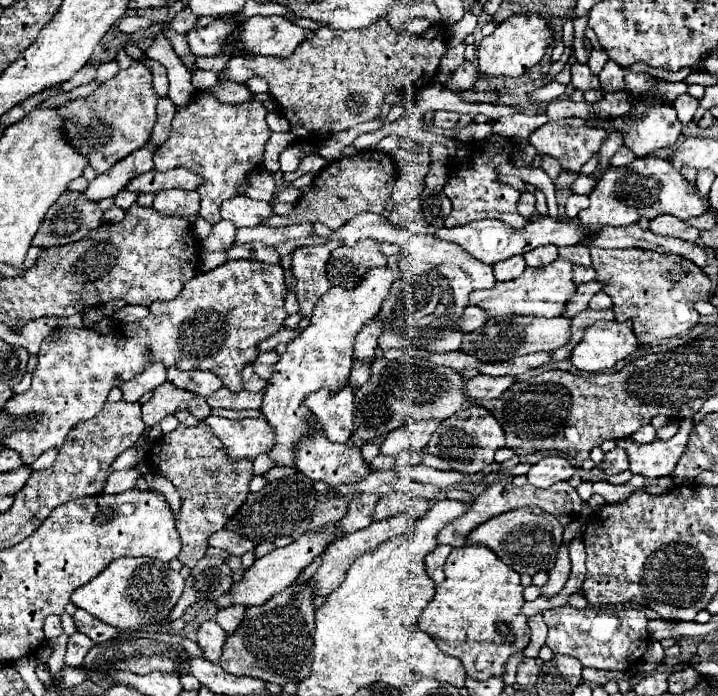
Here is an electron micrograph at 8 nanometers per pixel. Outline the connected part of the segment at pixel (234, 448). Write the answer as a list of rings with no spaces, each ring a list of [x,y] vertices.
[[[210,415],[204,419],[208,425],[212,425],[214,435],[222,441],[228,457],[232,461],[254,461],[258,455],[268,453],[274,443],[274,429],[268,425],[264,417],[258,419],[224,419]]]

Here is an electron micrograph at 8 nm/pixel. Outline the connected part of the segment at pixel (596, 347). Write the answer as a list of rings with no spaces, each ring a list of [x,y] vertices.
[[[598,321],[584,329],[584,341],[572,351],[570,363],[586,373],[612,369],[618,361],[638,351],[640,343],[632,331],[632,321]]]

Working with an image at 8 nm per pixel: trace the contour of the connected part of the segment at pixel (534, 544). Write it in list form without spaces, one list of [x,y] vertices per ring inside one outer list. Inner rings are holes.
[[[520,507],[520,509],[508,511],[508,513],[496,515],[492,519],[488,519],[486,523],[478,525],[466,537],[466,543],[468,545],[474,545],[474,543],[486,545],[500,559],[504,559],[506,565],[510,565],[516,573],[534,575],[538,571],[552,569],[558,547],[562,543],[562,525],[556,521],[556,517],[552,517],[550,513],[546,513],[538,507]]]

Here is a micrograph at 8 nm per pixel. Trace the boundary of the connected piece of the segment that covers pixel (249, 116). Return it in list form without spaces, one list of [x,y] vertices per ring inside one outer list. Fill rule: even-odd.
[[[196,93],[194,99],[186,107],[180,107],[176,111],[168,141],[164,141],[164,145],[154,153],[154,165],[156,165],[154,169],[168,171],[170,167],[186,167],[192,173],[204,177],[206,183],[200,185],[200,189],[198,189],[200,199],[202,199],[200,217],[204,217],[208,223],[214,225],[220,221],[222,201],[236,197],[238,189],[244,185],[246,175],[262,165],[264,145],[270,139],[270,135],[272,135],[272,131],[266,125],[266,109],[262,107],[262,103],[258,99],[246,101],[244,105],[222,105],[208,93]]]

